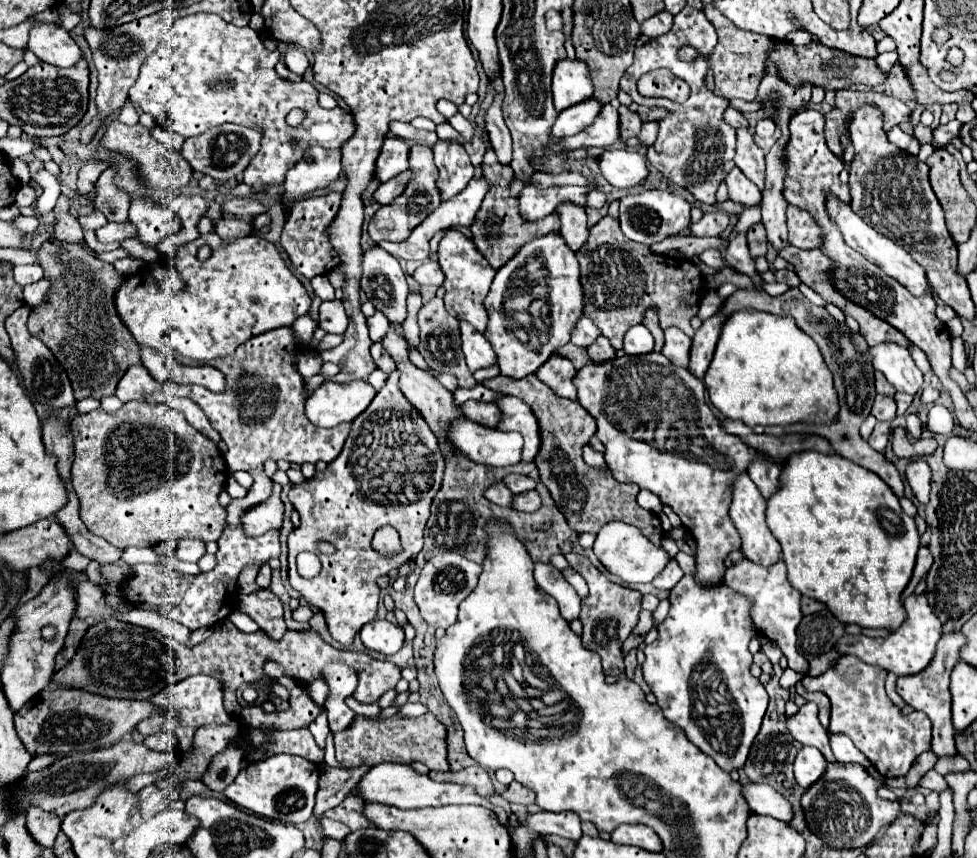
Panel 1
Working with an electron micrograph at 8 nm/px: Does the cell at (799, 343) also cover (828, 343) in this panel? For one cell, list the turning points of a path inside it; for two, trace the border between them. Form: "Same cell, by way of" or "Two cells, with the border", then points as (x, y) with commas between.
Two cells, with the border (791, 317), (795, 320), (796, 327), (799, 327), (808, 337), (812, 338), (812, 341), (816, 342), (820, 353), (823, 355), (825, 364), (831, 371)

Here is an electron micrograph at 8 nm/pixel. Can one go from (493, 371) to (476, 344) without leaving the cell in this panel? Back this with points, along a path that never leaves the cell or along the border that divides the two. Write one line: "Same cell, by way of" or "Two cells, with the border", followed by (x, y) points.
Two cells, with the border (473, 373), (477, 372), (477, 370), (489, 368), (490, 366), (493, 366), (495, 363), (497, 363)

